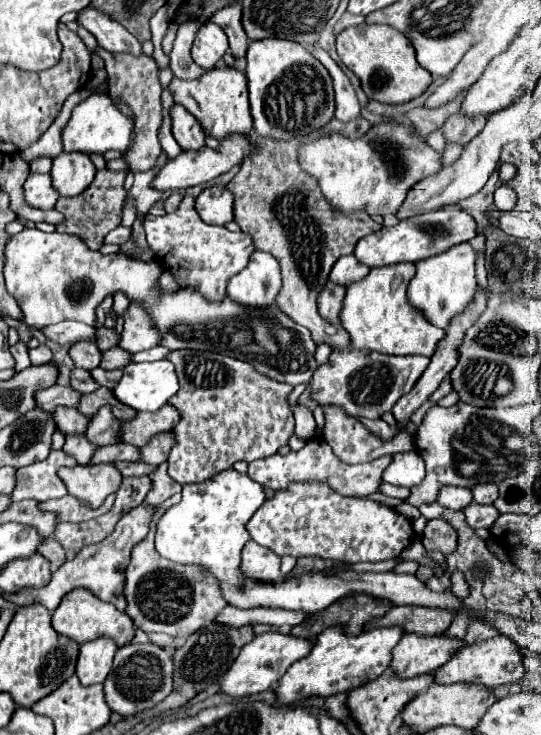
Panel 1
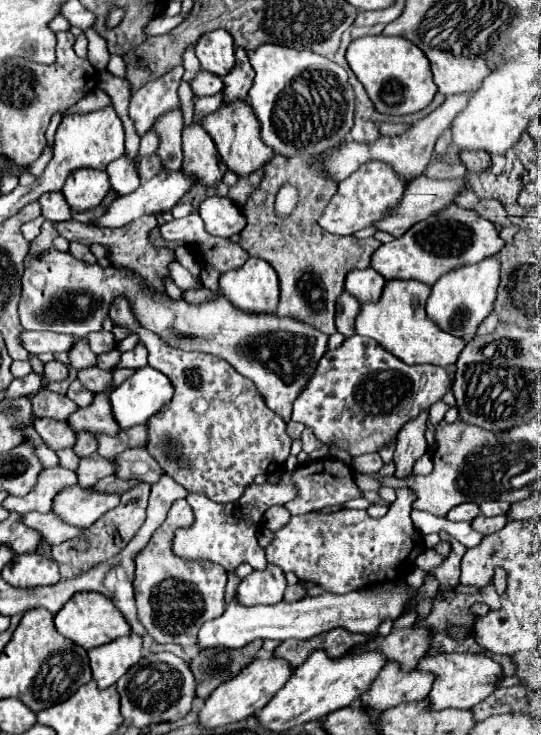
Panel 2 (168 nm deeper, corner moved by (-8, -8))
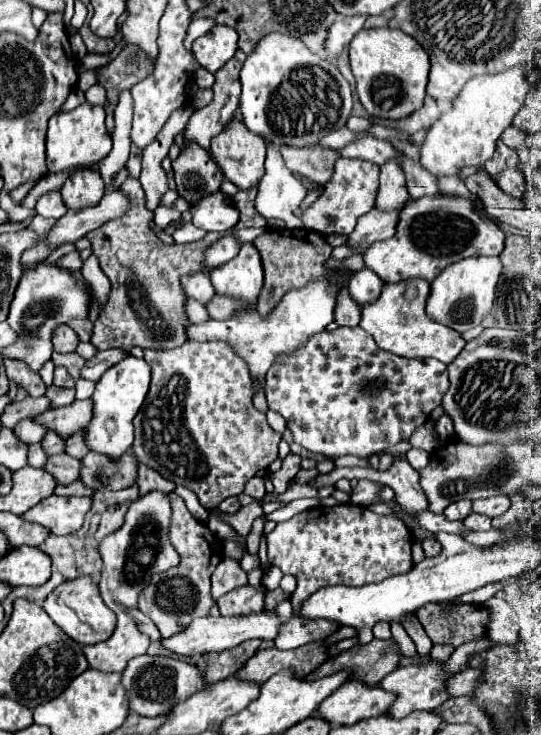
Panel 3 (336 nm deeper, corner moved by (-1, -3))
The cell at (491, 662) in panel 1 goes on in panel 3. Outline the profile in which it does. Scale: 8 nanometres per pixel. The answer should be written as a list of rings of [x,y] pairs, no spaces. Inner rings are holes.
[[[429,661],[427,665],[407,665],[407,667],[397,667],[395,671],[391,671],[379,685],[381,689],[389,691],[395,695],[395,701],[391,703],[387,715],[393,719],[403,719],[405,715],[413,713],[413,711],[431,711],[435,707],[439,707],[445,699],[445,681],[449,679],[449,675],[445,675],[441,671],[439,663]]]

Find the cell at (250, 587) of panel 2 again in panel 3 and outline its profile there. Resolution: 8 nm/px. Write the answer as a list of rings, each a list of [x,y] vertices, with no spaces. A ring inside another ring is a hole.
[[[245,585],[219,597],[217,607],[223,617],[243,617],[251,613],[261,613],[263,599],[265,599],[263,591],[255,591],[251,585]]]

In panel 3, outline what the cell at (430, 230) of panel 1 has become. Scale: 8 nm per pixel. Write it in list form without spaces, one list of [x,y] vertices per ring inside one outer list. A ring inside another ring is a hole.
[[[423,197],[411,199],[401,215],[395,235],[387,241],[373,243],[365,255],[365,265],[375,271],[385,283],[399,283],[403,279],[421,277],[433,281],[447,265],[471,255],[499,255],[505,247],[505,233],[497,223],[477,213],[473,203],[465,197]]]

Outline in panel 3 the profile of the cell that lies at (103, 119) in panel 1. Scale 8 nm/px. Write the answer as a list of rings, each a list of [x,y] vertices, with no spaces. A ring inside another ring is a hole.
[[[81,103],[73,111],[65,111],[65,113],[53,115],[53,119],[49,119],[49,131],[47,131],[49,173],[73,169],[73,167],[95,165],[103,157],[107,157],[109,151],[111,151],[111,135],[105,127],[103,107]]]

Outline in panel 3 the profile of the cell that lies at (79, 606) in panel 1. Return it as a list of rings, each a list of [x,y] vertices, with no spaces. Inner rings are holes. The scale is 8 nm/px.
[[[77,577],[73,581],[63,581],[47,599],[43,609],[47,615],[77,643],[81,645],[95,645],[113,633],[115,627],[115,613],[103,603],[99,595],[99,587],[93,577]]]

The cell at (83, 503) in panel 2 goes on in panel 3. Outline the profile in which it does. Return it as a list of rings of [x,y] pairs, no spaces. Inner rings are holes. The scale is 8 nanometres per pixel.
[[[51,495],[31,507],[27,513],[21,515],[23,521],[41,523],[49,529],[51,535],[71,535],[75,533],[85,513],[89,511],[91,497],[57,497]]]

